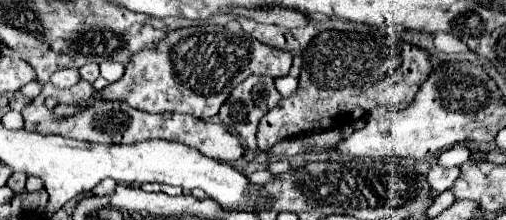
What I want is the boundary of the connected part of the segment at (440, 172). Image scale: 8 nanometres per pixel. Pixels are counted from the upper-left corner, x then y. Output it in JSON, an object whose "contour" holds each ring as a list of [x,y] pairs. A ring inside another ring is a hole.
{"contour":[[[438,163],[432,165],[428,171],[428,183],[432,185],[432,197],[450,189],[458,177],[458,171],[460,171],[460,167],[448,167],[446,169],[446,167],[440,167]]]}

